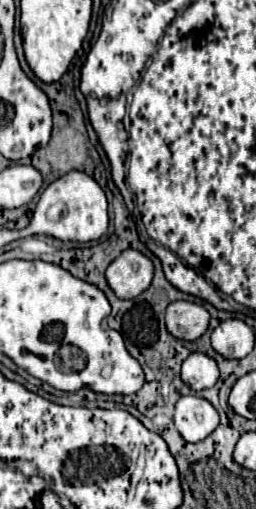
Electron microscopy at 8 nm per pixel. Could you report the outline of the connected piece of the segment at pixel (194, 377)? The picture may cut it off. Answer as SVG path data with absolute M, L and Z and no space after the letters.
M193 352L185 358L185 362L181 366L181 380L191 390L213 388L215 382L219 380L219 368L213 358Z

